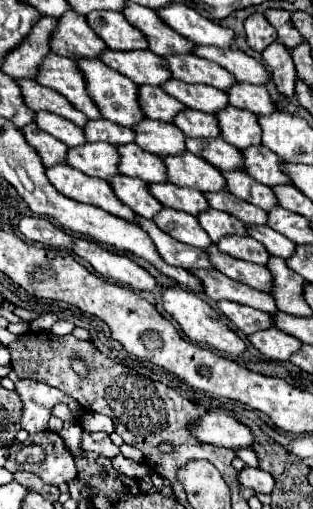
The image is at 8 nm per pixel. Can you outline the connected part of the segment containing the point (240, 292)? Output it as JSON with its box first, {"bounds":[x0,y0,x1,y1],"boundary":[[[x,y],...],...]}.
{"bounds":[192,269,278,313],"boundary":[[[198,269],[198,271],[192,271],[192,273],[204,281],[206,295],[214,301],[228,299],[228,301],[234,301],[234,303],[240,303],[240,305],[254,307],[258,311],[266,311],[266,313],[278,311],[276,301],[268,293],[252,289],[252,287],[248,287],[240,281],[234,281],[234,279],[230,279],[222,273],[216,273],[216,271],[204,273],[204,269]]]}

